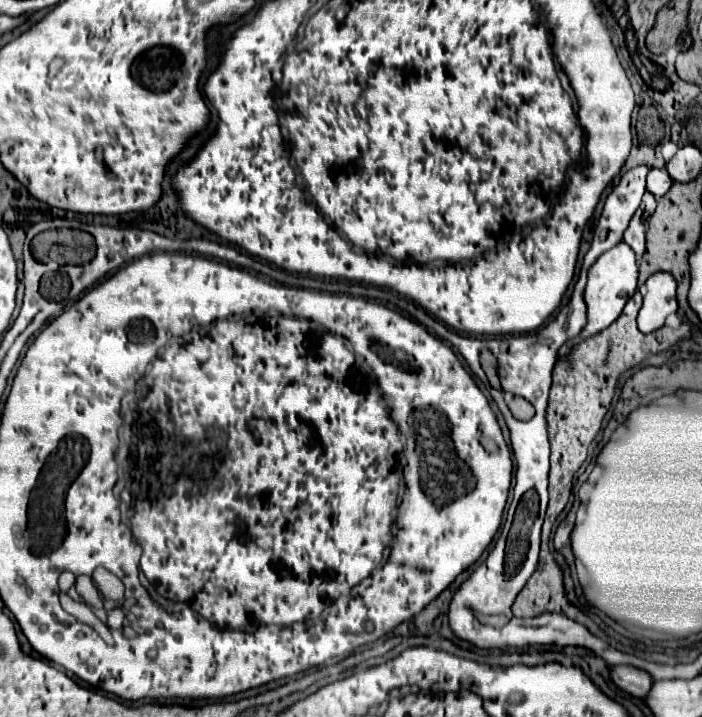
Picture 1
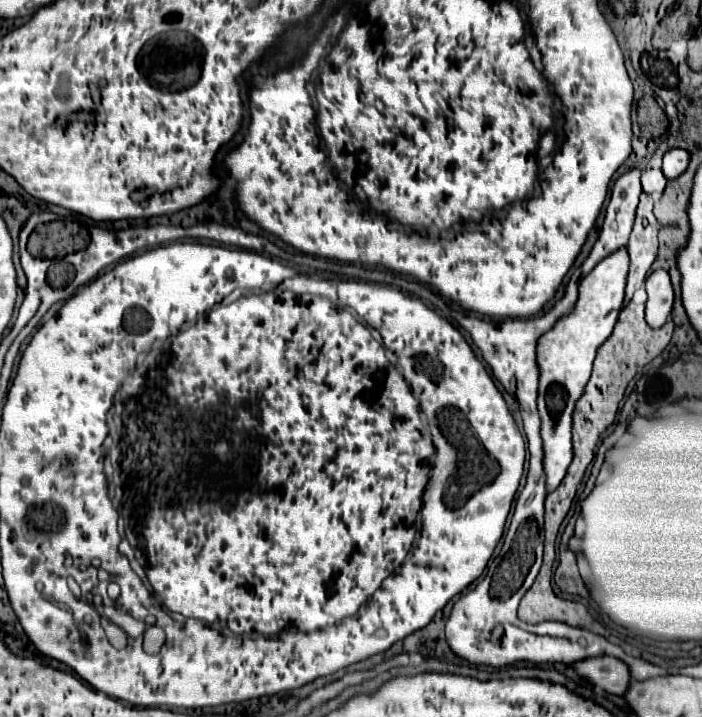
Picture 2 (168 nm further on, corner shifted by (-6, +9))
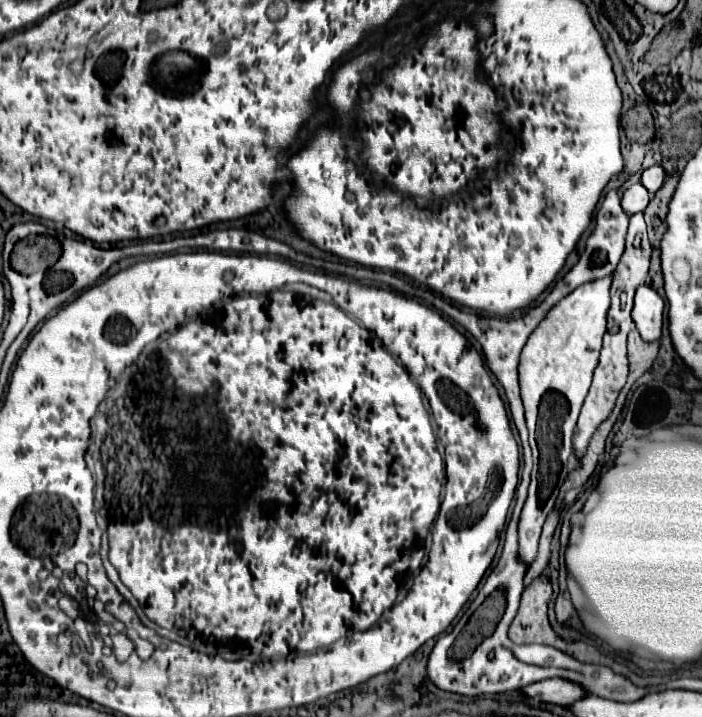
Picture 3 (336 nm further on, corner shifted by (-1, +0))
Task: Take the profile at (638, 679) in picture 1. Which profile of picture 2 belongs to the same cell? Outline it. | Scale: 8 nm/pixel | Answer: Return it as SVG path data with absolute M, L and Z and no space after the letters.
M609 655L591 657L579 661L577 665L573 665L573 669L581 673L585 679L589 679L593 685L615 695L623 695L631 685L629 667L617 657L609 657Z

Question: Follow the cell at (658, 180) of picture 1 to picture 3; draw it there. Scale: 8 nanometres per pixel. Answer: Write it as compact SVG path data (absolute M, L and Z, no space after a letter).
M632 184L624 194L622 194L622 210L632 216L638 212L646 210L646 204L650 202L650 194L642 190L642 184Z

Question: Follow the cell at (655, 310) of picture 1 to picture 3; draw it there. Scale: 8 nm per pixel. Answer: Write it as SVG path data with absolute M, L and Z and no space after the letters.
M640 286L634 296L632 320L646 342L654 342L660 338L664 318L664 300L648 286Z

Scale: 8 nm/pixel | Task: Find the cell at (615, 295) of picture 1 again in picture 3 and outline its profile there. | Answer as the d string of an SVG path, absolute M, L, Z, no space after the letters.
M610 276L592 280L578 286L574 292L570 292L570 296L562 298L530 334L520 354L520 390L530 432L530 448L534 454L532 482L518 524L518 560L526 564L526 568L530 568L530 564L536 560L542 526L568 476L576 420L588 394L592 372L598 366L598 352L606 332L610 280Z

